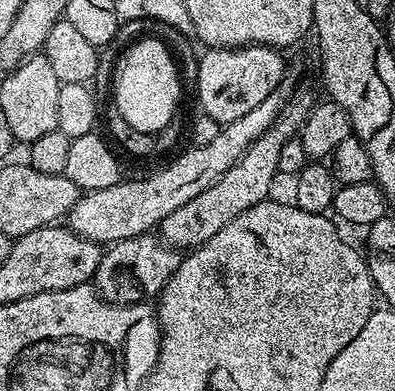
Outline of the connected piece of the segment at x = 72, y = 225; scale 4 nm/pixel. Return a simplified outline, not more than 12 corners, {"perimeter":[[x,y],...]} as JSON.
{"perimeter":[[278,88],[164,169],[84,192],[66,228],[110,243],[197,199],[279,117]]}

